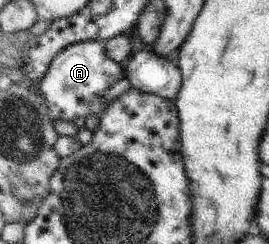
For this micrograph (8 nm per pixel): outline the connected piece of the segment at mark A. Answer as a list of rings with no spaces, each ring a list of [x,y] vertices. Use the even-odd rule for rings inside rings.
[[[85,40],[69,44],[55,55],[45,75],[35,85],[48,105],[50,116],[73,121],[75,117],[104,112],[103,92],[123,78],[121,65],[105,54],[107,41]]]

